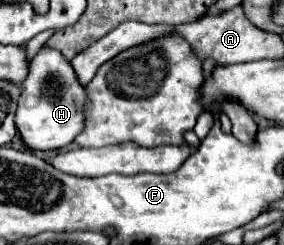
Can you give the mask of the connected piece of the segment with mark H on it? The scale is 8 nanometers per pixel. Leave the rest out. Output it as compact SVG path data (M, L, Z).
M44 45L30 61L30 73L24 79L22 87L24 91L18 101L16 127L20 131L24 147L30 151L46 151L60 149L72 143L84 127L82 105L86 91L80 83L76 83L76 73L72 71L70 61L66 61L60 51Z

